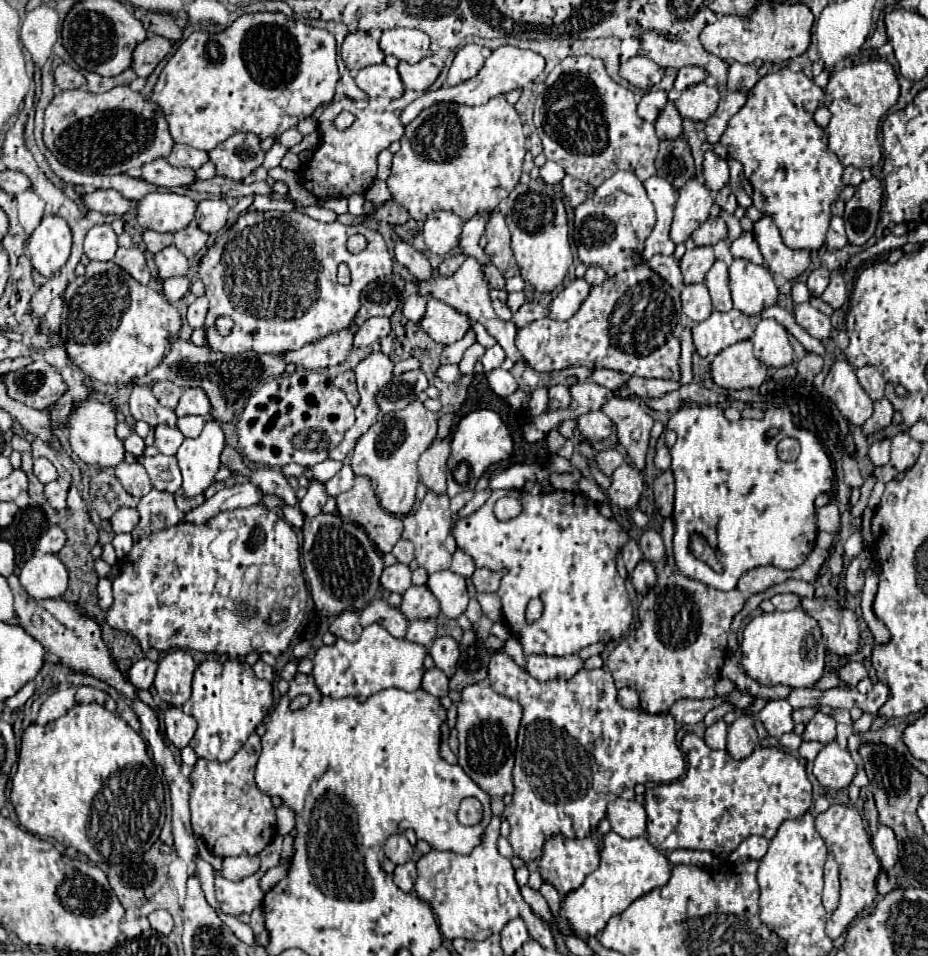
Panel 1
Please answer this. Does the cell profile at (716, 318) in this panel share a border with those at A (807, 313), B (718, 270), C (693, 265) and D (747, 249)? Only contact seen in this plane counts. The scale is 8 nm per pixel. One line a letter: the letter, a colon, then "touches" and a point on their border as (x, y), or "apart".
A: apart
B: touches (723, 311)
C: apart
D: apart

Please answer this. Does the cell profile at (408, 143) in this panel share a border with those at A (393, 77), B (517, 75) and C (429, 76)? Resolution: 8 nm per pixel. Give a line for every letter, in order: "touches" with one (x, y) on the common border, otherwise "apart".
A: apart
B: touches (457, 103)
C: apart

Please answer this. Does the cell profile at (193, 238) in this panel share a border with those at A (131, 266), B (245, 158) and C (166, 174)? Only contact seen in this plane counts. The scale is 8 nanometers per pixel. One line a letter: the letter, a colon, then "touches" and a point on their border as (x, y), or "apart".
A: apart
B: apart
C: apart

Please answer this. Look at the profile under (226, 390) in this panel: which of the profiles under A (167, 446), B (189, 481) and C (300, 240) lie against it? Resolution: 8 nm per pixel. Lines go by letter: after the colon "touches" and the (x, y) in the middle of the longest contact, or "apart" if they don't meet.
A: apart
B: touches (215, 420)
C: touches (224, 352)

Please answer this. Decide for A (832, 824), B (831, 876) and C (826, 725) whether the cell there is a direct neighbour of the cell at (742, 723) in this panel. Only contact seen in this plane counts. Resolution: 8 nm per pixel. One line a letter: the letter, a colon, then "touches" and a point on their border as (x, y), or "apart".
A: apart
B: apart
C: apart

